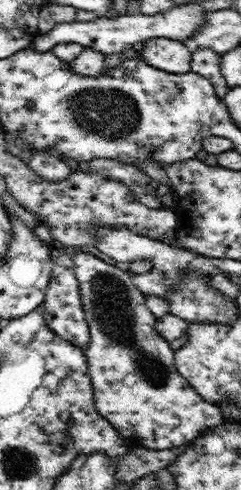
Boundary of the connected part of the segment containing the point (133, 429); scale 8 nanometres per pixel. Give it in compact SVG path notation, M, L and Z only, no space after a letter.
M77 251L72 257L85 321L91 339L84 348L93 389L95 410L128 442L153 450L167 450L190 443L196 436L220 425L225 416L216 404L204 400L175 366L174 352L155 331L157 318L145 305L146 295L135 287L136 277L106 264L91 253Z

